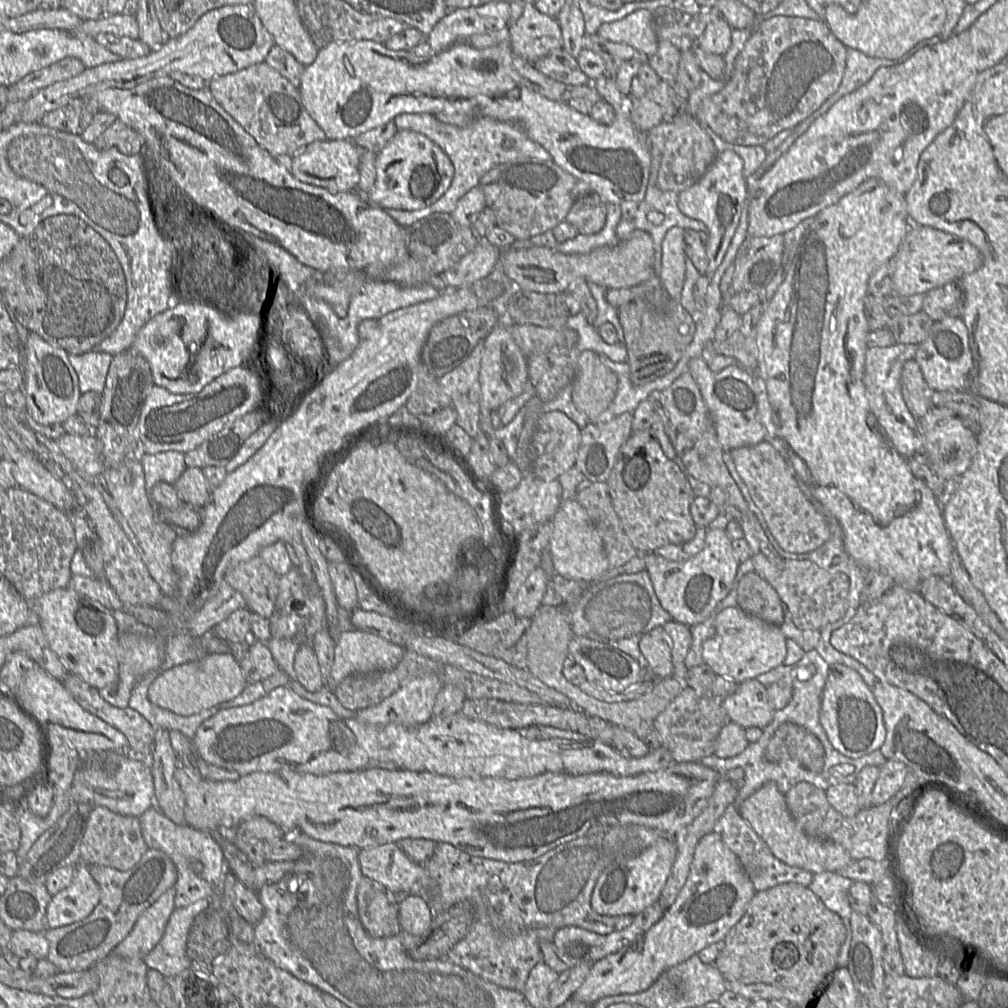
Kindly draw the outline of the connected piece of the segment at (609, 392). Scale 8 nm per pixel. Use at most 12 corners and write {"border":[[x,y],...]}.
{"border":[[598,354],[577,357],[574,405],[596,423],[616,396],[618,378]]}

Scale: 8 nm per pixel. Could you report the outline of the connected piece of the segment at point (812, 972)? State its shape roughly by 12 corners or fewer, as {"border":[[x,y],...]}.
{"border":[[808,887],[755,891],[713,964],[827,996],[842,918]]}

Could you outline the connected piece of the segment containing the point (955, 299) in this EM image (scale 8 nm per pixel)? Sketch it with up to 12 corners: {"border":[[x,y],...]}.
{"border":[[959,280],[924,295],[922,311],[934,322],[962,318]]}

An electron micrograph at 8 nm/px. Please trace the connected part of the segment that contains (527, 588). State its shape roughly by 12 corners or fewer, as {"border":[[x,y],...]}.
{"border":[[537,567],[520,587],[513,613],[532,619],[542,605],[547,575]]}

